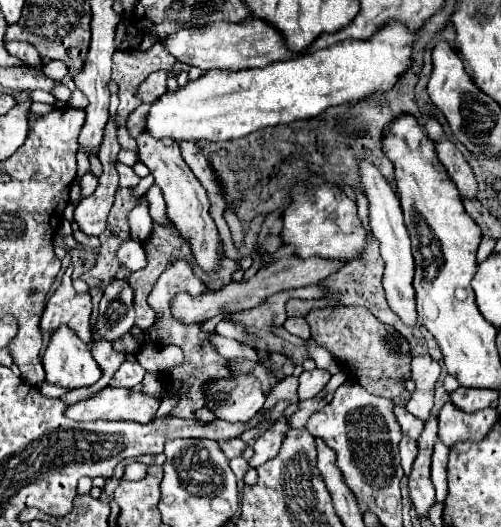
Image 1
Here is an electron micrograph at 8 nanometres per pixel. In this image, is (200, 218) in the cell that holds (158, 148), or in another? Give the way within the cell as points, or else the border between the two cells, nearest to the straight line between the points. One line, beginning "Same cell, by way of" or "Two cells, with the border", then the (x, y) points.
Same cell, by way of (174, 170), (195, 209), (198, 219)

